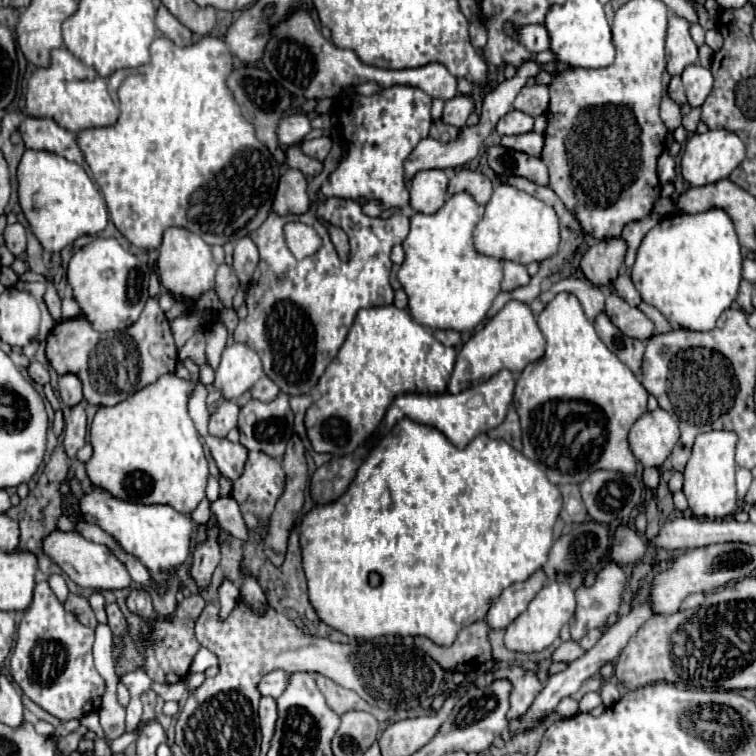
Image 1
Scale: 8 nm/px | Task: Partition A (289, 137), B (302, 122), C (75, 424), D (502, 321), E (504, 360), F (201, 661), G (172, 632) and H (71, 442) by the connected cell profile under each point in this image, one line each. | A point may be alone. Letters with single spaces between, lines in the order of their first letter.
A B
C H
D E
F
G

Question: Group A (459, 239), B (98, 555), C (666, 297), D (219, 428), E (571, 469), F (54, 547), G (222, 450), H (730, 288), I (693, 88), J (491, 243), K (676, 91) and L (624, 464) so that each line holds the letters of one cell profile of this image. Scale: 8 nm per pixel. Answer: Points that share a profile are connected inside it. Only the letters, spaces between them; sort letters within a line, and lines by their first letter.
A
B F
C H
D
E L
G
I
J
K

